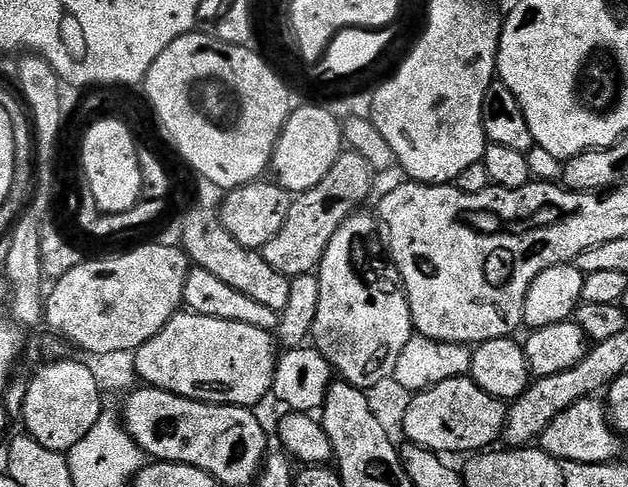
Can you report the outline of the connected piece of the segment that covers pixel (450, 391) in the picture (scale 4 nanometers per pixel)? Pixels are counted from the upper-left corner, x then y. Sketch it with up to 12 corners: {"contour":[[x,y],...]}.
{"contour":[[471,377],[411,395],[404,438],[441,456],[499,443],[508,412]]}

